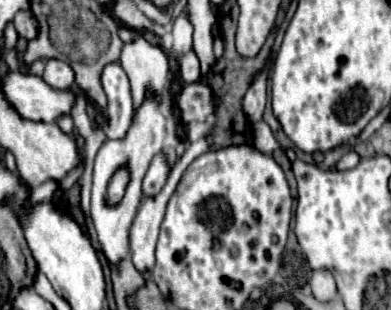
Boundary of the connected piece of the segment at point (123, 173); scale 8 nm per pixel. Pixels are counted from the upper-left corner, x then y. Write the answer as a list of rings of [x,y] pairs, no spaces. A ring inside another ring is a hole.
[[[120,167],[120,171],[112,177],[112,183],[108,187],[108,199],[118,205],[126,193],[128,183],[130,183],[130,171],[128,171],[128,167]],[[114,185],[116,185],[116,195],[114,195]]]

